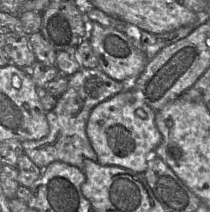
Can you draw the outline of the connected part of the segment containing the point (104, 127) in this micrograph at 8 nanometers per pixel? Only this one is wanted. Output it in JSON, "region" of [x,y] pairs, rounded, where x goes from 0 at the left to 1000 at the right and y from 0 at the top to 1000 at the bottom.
{"region":[[[629,420],[586,425],[457,495],[414,571],[410,627],[462,731],[462,764],[686,816],[710,741],[738,726],[771,660],[738,542],[743,519],[681,467],[652,467]]]}

